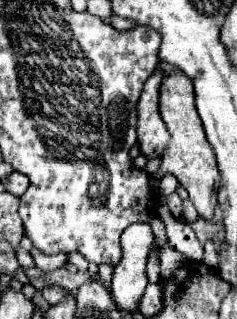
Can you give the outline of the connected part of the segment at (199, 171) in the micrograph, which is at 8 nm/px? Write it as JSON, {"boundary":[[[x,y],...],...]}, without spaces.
{"boundary":[[[175,71],[171,75],[165,75],[161,85],[161,97],[159,97],[159,109],[161,117],[171,133],[171,141],[163,153],[161,169],[153,179],[159,179],[165,173],[171,173],[179,179],[179,183],[187,189],[189,201],[195,205],[201,217],[211,219],[217,207],[217,191],[219,191],[219,169],[215,161],[215,153],[211,151],[205,135],[203,125],[199,123],[199,115],[195,111],[195,91],[191,87],[191,81],[181,71]]]}

